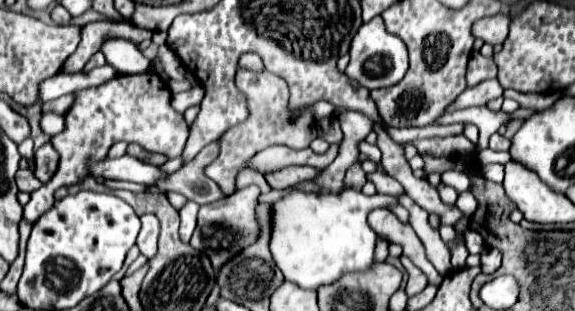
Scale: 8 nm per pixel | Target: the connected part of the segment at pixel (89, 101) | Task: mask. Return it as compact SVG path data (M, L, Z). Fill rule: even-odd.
M145 71L139 75L115 75L111 81L99 87L77 91L73 107L65 113L67 129L51 137L51 143L59 153L57 171L43 187L31 193L31 201L23 207L23 217L29 223L35 223L41 213L53 207L53 193L63 185L81 183L85 175L91 175L89 163L105 159L113 143L137 143L143 149L163 153L169 159L181 155L189 137L189 125L181 113L173 111L169 99L171 91L155 71Z

